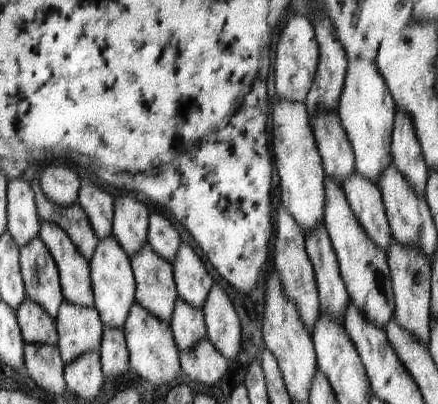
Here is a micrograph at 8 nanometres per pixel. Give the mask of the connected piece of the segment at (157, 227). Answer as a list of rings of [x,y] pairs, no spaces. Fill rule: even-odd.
[[[150,209],[148,215],[146,241],[150,243],[157,255],[160,255],[172,265],[177,248],[181,243],[181,238],[175,226],[156,209]]]

